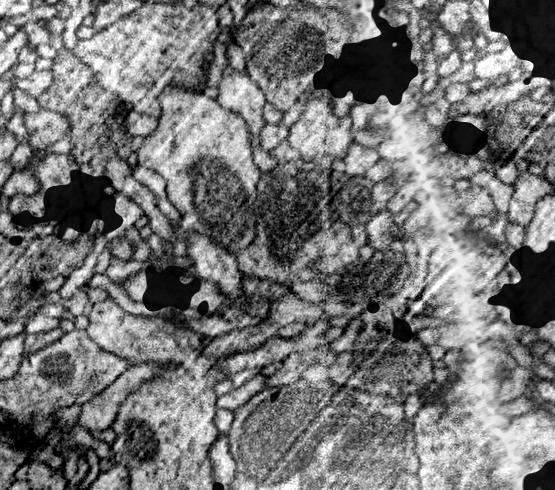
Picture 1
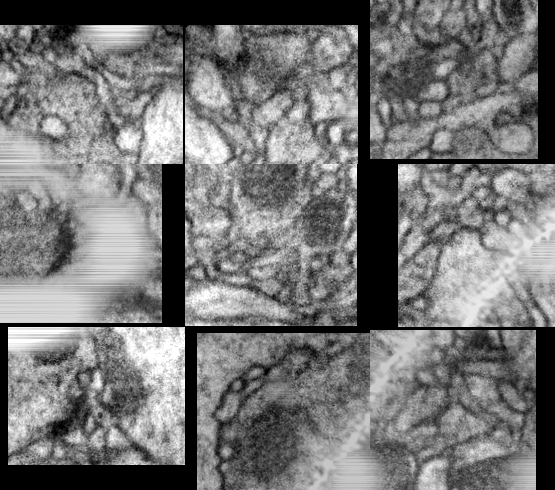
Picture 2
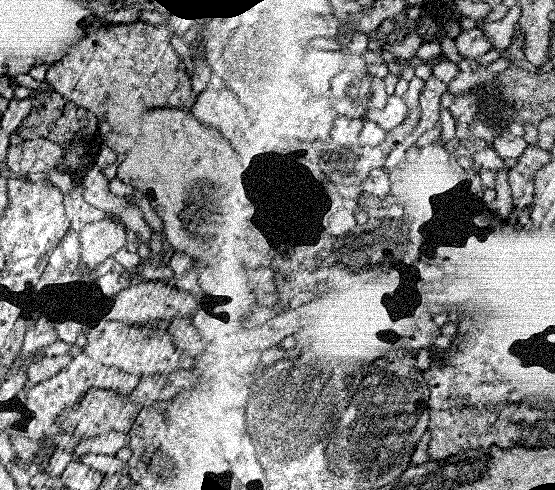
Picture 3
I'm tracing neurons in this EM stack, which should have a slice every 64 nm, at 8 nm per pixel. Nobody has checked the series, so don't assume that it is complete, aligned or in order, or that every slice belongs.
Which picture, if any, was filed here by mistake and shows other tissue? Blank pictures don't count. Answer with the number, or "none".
none

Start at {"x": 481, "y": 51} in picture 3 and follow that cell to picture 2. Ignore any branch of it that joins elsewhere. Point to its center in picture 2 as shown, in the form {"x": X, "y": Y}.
{"x": 518, "y": 58}

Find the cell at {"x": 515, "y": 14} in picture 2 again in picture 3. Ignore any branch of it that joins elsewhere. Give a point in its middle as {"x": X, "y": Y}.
{"x": 535, "y": 23}

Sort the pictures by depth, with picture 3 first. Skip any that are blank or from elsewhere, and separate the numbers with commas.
3, 1, 2

